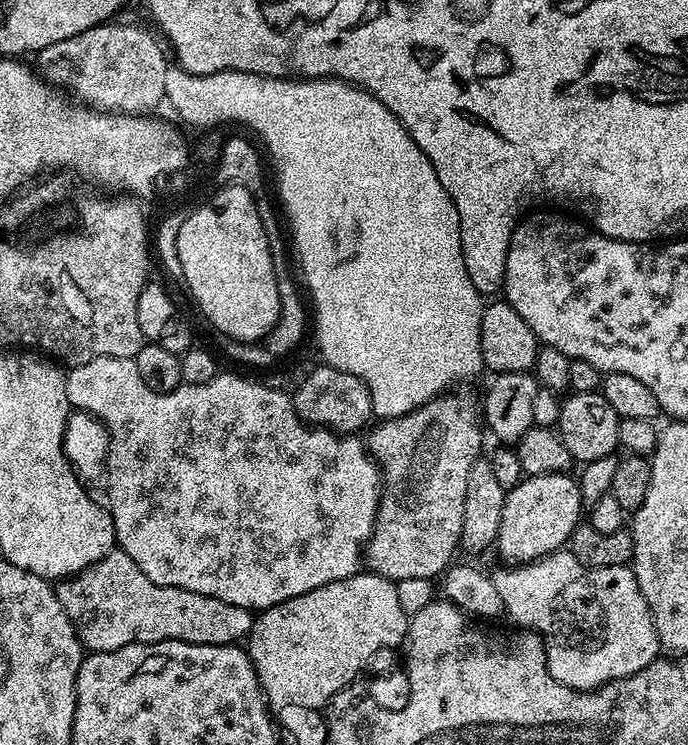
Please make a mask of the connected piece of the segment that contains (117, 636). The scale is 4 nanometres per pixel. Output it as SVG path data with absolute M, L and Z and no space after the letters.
M119 550L107 552L78 575L59 581L55 590L62 610L72 619L76 637L88 652L109 652L122 646L163 640L239 645L251 632L254 619L253 613L242 606L150 582L138 570L134 558Z

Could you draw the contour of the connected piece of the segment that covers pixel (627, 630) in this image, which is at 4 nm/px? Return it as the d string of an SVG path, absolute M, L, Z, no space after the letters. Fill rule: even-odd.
M567 550L552 552L549 556L543 556L541 560L532 560L528 564L500 567L504 568L498 569L497 572L493 571L491 577L495 588L498 589L498 594L502 597L506 616L509 616L516 623L516 626L524 630L537 632L544 639L544 653L548 659L548 669L559 684L565 684L571 688L581 690L599 688L601 684L609 684L611 680L621 680L630 674L638 674L638 670L642 670L661 655L662 645L652 621L652 611L638 586L638 578L633 574L631 567L587 568L582 566L582 562L578 562L578 558L574 558L574 554Z

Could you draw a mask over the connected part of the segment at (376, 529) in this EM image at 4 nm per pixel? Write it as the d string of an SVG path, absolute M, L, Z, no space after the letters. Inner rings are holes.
M460 390L436 396L405 416L380 420L377 428L373 427L367 433L369 436L366 436L366 447L373 460L380 465L382 491L376 511L376 525L373 526L372 537L366 545L366 568L367 571L385 576L387 580L403 582L439 577L453 563L452 555L460 548L466 478L470 478L474 462L481 459L480 447L484 444L485 433L482 431L482 416L478 411L477 401L475 404L466 393L456 391Z

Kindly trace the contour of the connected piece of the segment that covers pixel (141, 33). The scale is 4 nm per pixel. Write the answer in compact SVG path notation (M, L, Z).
M116 23L99 24L74 35L73 38L62 39L61 42L44 47L36 54L37 71L47 83L68 92L74 91L75 99L96 111L127 115L153 113L153 109L165 101L166 70L169 65L164 60L164 52L148 31L138 26Z

